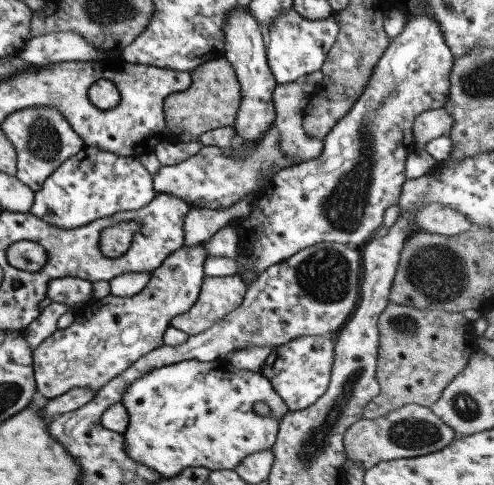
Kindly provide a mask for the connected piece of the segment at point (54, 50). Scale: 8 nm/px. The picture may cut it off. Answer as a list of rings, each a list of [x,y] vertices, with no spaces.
[[[52,31],[30,37],[19,56],[27,63],[46,66],[57,62],[101,60],[111,54],[95,48],[74,31]]]

